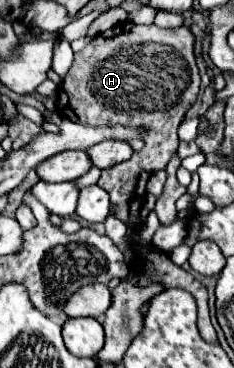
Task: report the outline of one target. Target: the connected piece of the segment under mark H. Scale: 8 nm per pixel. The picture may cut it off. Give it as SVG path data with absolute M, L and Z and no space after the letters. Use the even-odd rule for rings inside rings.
M131 20L121 22L91 40L91 44L75 54L73 66L69 68L65 82L59 90L57 112L67 116L73 122L89 124L89 126L111 126L111 124L129 124L149 128L143 136L143 150L135 152L127 162L115 164L111 174L99 178L99 186L105 188L111 196L111 204L115 206L115 214L127 224L129 246L135 252L133 270L141 274L139 286L147 286L151 282L161 282L165 288L181 288L193 294L197 300L199 312L199 332L207 342L217 344L217 334L209 318L209 296L207 288L195 280L189 272L175 266L165 252L153 250L149 244L137 244L137 234L141 230L139 210L145 196L145 184L149 176L157 170L163 170L171 160L171 154L177 152L179 138L177 128L185 118L185 112L197 100L201 88L201 76L195 64L195 36L187 26L161 30L157 26L137 26ZM151 264L155 276L147 276L145 266Z

